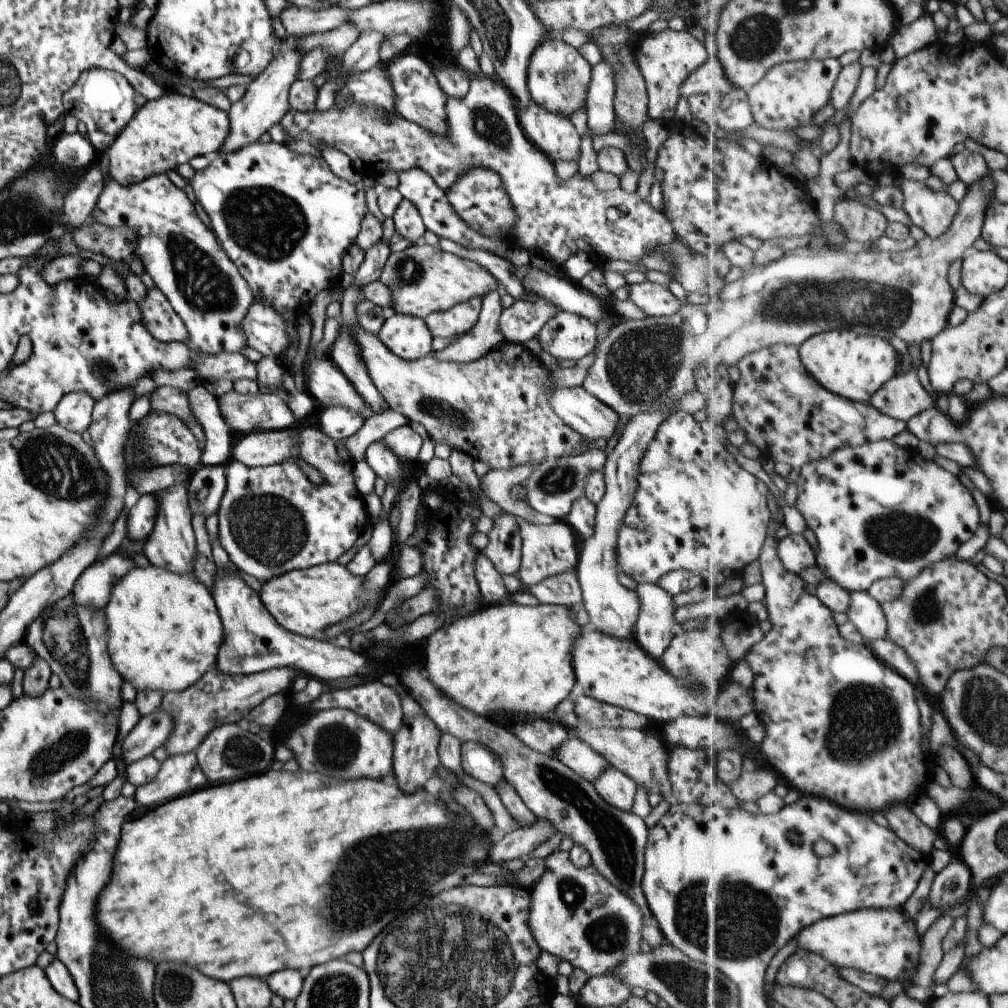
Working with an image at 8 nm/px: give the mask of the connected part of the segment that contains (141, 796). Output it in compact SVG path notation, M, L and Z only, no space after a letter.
M195 751L170 755L162 762L152 782L136 788L134 800L138 808L142 806L155 808L209 785L209 780L200 768Z

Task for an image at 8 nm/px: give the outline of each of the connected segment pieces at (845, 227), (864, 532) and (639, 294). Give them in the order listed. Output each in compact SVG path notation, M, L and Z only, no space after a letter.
M846 197L836 206L836 220L848 239L860 242L874 242L882 238L891 223L882 210L872 208L862 200Z
M881 440L880 442L871 442L858 446L847 445L836 451L834 455L814 461L804 467L801 470L801 477L798 483L799 497L796 507L803 513L803 516L807 519L807 524L814 529L818 540L820 540L818 566L831 581L838 583L842 588L846 588L849 591L869 591L875 586L876 582L880 582L880 580L887 577L901 578L905 581L914 580L927 568L930 568L931 564L942 563L943 560L956 556L958 550L962 548L962 544L972 540L976 530L982 526L980 521L982 520L982 516L980 516L982 512L978 512L978 502L976 502L976 498L974 498L970 488L964 487L957 474L953 474L943 465L938 464L936 460L926 460L924 456L918 455L916 450L900 448L894 440Z
M645 281L629 286L628 300L632 300L648 317L663 317L678 312L683 305L674 294L660 283Z

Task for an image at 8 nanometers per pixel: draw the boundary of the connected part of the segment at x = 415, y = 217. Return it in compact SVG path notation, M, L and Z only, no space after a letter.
M402 199L394 212L392 219L394 221L395 232L398 232L402 238L406 238L412 245L419 244L427 228L418 212L418 208L410 200Z

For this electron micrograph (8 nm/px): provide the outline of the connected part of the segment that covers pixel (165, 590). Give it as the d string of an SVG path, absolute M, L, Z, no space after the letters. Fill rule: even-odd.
M132 568L120 582L114 584L105 608L108 654L124 682L130 682L136 692L158 690L182 692L196 684L216 665L216 656L224 642L224 627L218 608L208 590L193 574L176 574L165 568Z

